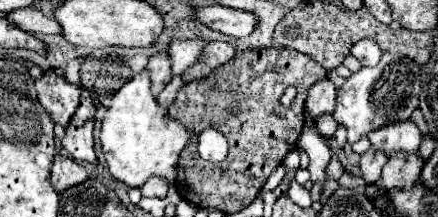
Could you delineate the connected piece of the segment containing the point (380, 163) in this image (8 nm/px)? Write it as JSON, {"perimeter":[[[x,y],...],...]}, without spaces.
{"perimeter":[[[370,146],[370,150],[366,154],[362,154],[360,174],[366,178],[368,184],[372,184],[372,182],[376,182],[380,178],[380,172],[382,172],[386,162],[388,162],[386,152],[376,152],[374,146]]]}

